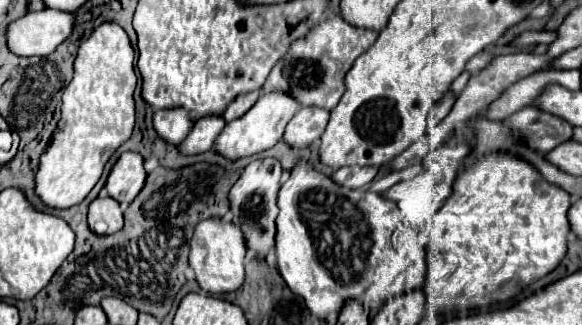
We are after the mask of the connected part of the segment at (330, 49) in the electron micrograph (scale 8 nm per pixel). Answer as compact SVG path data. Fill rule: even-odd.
M342 17L326 19L322 21L322 25L318 25L318 29L312 29L306 37L290 45L290 53L286 53L286 57L282 57L278 65L274 65L270 77L266 77L266 85L262 87L262 93L272 93L272 91L290 93L290 97L294 97L300 107L316 105L330 111L332 107L336 107L336 103L344 93L346 73L354 65L356 57L368 51L368 43L374 43L376 37L378 33L352 27Z

